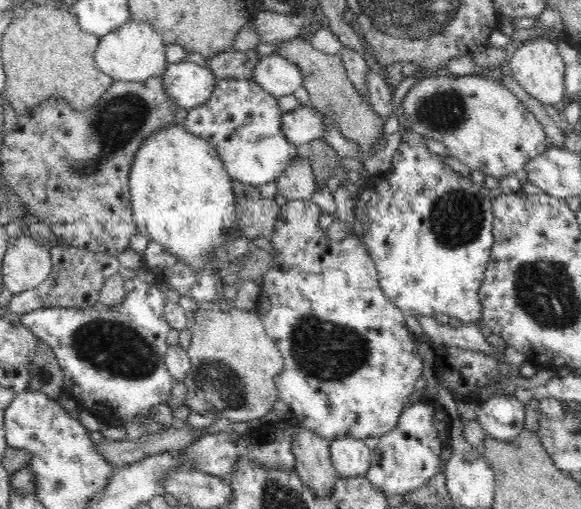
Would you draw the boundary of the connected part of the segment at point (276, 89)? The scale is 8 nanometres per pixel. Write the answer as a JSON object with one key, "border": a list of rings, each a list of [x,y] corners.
{"border":[[[277,54],[263,57],[252,71],[252,80],[276,98],[293,95],[299,87],[302,87],[303,78],[296,64]]]}

